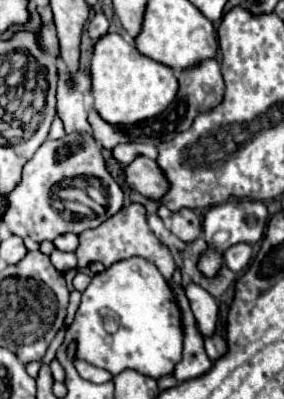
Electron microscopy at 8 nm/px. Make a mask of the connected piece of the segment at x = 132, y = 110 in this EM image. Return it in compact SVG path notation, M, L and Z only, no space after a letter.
M107 33L95 43L89 73L93 83L93 107L99 117L111 125L133 125L151 119L159 115L177 93L173 69L141 55L137 47L125 41L119 33Z

